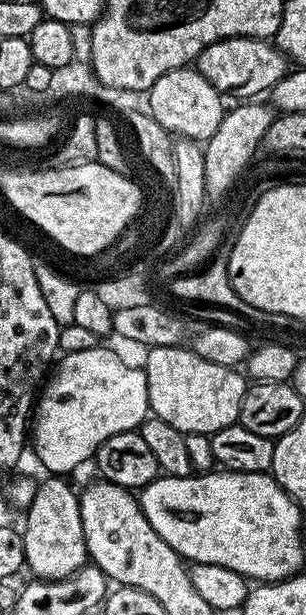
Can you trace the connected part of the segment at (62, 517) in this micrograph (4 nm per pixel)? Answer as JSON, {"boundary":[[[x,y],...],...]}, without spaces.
{"boundary":[[[49,475],[38,482],[31,504],[26,508],[26,528],[23,532],[26,566],[33,577],[41,581],[58,581],[70,577],[87,565],[87,552],[82,528],[79,493],[59,475]]]}

